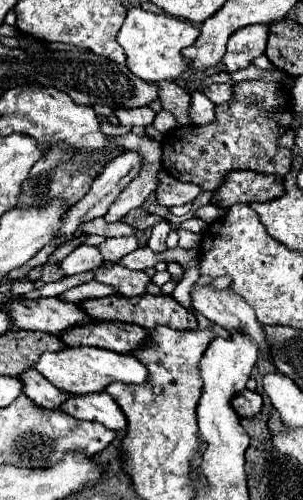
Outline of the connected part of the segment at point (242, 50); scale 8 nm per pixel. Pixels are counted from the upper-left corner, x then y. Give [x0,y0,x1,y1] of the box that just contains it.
[222,24,268,72]

